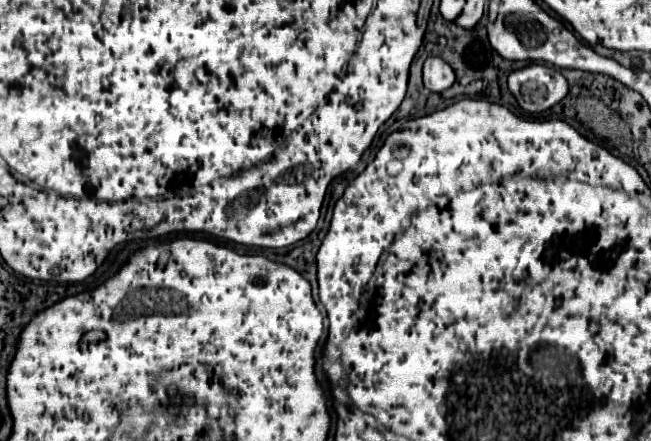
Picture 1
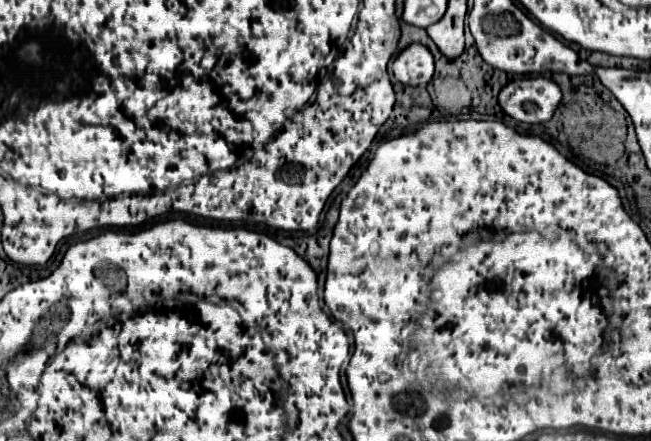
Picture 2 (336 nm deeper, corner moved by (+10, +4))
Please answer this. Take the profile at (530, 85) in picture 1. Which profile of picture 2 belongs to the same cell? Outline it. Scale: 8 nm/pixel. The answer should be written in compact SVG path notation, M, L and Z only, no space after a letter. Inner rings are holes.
M543 75L510 81L498 95L502 109L516 121L524 123L548 121L560 99L560 87Z

